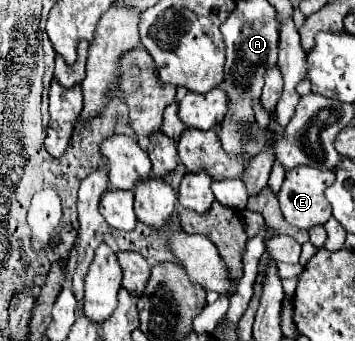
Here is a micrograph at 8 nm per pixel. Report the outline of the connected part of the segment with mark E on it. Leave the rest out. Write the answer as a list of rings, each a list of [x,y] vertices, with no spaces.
[[[307,165],[295,167],[286,175],[284,185],[278,193],[278,201],[280,201],[280,209],[284,219],[298,227],[298,229],[312,229],[314,225],[324,225],[330,217],[332,217],[332,207],[328,205],[324,191],[328,185],[332,185],[336,177],[334,170],[320,170]]]

